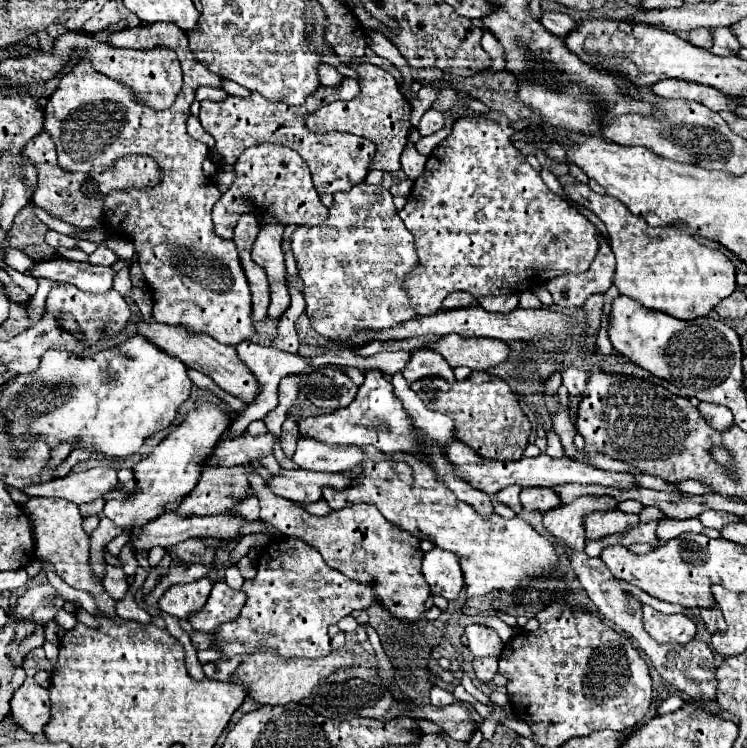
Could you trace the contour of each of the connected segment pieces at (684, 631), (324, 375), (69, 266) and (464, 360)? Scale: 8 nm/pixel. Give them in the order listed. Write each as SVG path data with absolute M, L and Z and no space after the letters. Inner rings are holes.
M643 606L643 626L647 634L661 644L687 644L695 636L695 624L683 614L661 614L651 606Z
M317 368L307 374L305 386L301 384L301 392L319 408L345 408L357 394L357 386L349 380L347 374L339 368Z
M41 260L29 270L33 278L45 278L53 282L69 282L79 290L107 292L113 286L115 272L109 266L91 266L87 262L71 260Z
M455 334L441 336L437 342L431 342L425 348L443 354L451 368L467 366L471 370L489 370L509 356L509 346L501 340L461 338Z

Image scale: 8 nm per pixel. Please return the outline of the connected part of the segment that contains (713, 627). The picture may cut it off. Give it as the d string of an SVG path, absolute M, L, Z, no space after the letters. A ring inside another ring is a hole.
M703 608L699 612L701 612L701 618L703 618L703 622L705 622L705 626L707 626L707 630L711 634L723 632L727 628L727 622L725 622L725 618L723 618L719 608Z

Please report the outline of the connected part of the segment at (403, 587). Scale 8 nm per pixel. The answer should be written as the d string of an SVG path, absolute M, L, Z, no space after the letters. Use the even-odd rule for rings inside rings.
M251 472L251 488L257 492L257 498L261 502L263 522L275 526L289 538L299 538L307 544L313 544L321 552L327 566L343 572L345 576L355 578L359 582L373 580L373 590L379 602L393 616L411 622L423 620L425 602L431 592L429 584L421 574L423 552L415 536L387 522L385 516L369 504L355 504L339 512L331 512L327 516L313 516L307 510L303 510L303 506L275 496L257 472Z

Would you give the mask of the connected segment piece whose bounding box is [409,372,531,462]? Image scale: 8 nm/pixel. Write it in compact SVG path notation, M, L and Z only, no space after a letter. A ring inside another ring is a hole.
M471 372L463 382L445 382L441 378L423 378L409 386L431 410L439 410L455 420L455 436L481 458L499 462L521 460L531 434L531 422L523 414L517 396L507 382L487 372Z

